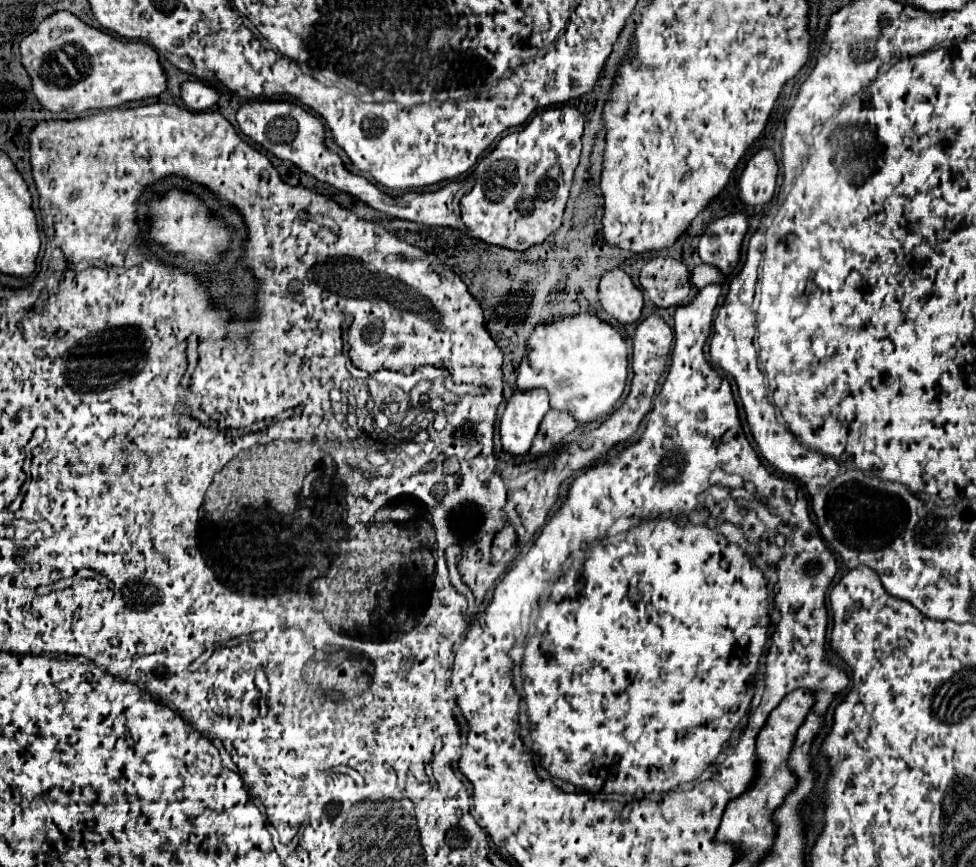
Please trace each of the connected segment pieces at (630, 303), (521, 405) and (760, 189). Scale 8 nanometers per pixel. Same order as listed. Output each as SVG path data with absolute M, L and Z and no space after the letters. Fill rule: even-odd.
M608 270L600 278L598 296L602 308L618 322L632 324L640 320L644 298L624 270Z
M542 388L532 392L516 390L508 400L500 422L500 438L504 450L514 456L526 454L548 410L548 392Z
M772 150L756 152L740 176L740 200L746 206L762 206L772 200L778 178L778 162Z

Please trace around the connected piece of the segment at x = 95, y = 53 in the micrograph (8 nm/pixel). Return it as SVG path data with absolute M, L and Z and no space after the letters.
M56 12L20 44L22 64L32 76L38 102L50 112L80 116L84 110L116 108L126 102L156 98L168 88L158 52L144 42L120 40L96 30L70 12Z

